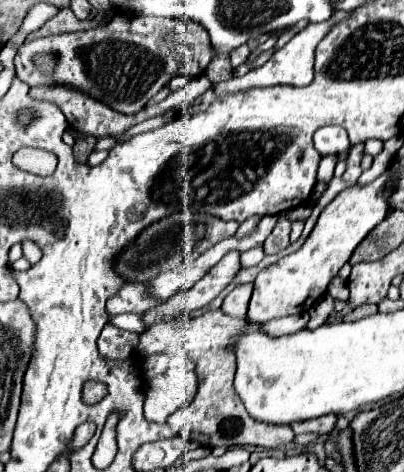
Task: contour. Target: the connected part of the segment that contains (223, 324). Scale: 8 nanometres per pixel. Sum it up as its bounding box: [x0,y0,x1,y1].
[167,310,293,448]

